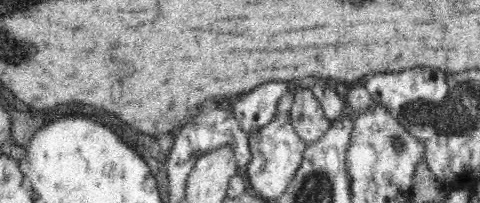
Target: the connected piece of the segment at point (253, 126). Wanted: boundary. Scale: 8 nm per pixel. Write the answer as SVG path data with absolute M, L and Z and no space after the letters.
M270 81L235 97L231 107L243 132L250 136L276 116L278 100L290 91L286 81Z

